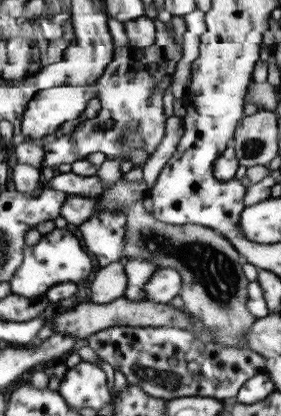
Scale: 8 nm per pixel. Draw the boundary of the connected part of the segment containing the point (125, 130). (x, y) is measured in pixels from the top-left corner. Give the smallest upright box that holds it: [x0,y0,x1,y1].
[43,18,181,168]

